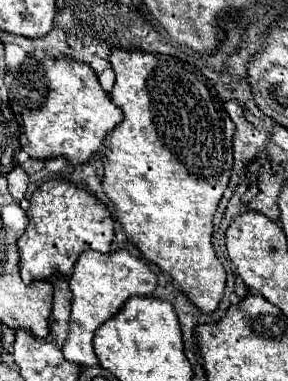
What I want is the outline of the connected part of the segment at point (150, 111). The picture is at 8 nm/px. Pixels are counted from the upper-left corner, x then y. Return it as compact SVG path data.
M113 49L109 59L117 75L111 99L121 107L125 117L111 131L107 141L103 155L103 189L115 207L115 215L121 221L127 239L145 259L167 271L203 313L213 313L223 297L227 279L211 245L213 215L233 167L231 139L235 123L227 115L213 83L187 61L139 49Z

